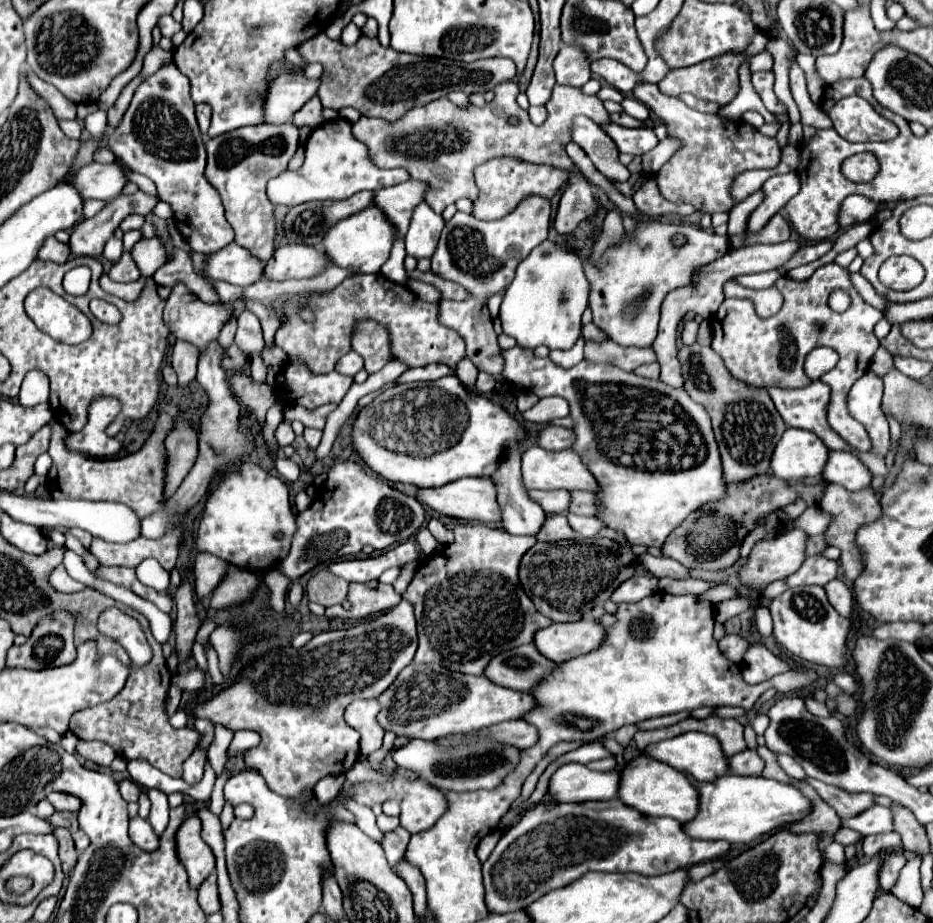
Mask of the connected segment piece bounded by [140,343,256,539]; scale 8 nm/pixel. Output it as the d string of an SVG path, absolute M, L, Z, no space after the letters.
M212 343L198 361L198 383L204 387L210 403L208 409L202 413L200 417L200 431L198 431L198 457L194 467L190 469L190 473L186 475L186 479L182 481L182 485L178 487L178 491L172 495L172 499L168 501L166 509L160 513L154 513L150 517L140 519L140 535L148 537L148 539L158 539L160 535L166 533L166 529L170 525L174 525L180 517L180 513L192 509L200 499L204 499L204 495L208 493L210 481L212 477L222 471L224 467L228 467L230 463L236 463L242 457L248 457L256 451L256 441L240 431L240 403L236 399L236 395L230 389L230 379L228 375L220 369L218 363L218 355L222 355L220 347L216 343Z

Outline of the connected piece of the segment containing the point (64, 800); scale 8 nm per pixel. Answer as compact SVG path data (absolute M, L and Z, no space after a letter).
M50 793L46 795L46 799L54 805L56 811L78 811L80 807L80 799L74 799L66 793Z

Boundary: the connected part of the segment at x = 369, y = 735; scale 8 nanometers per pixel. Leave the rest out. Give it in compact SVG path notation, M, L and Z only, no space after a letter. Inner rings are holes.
M356 699L344 711L346 723L360 733L362 755L370 755L382 747L384 729L376 719L378 713L380 713L378 699Z

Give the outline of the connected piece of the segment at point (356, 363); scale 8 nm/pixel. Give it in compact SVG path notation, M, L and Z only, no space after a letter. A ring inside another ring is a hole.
M354 351L346 353L346 355L336 363L336 371L342 373L342 375L350 375L350 377L354 377L362 367L364 367L364 359L362 359L358 353L354 353Z

